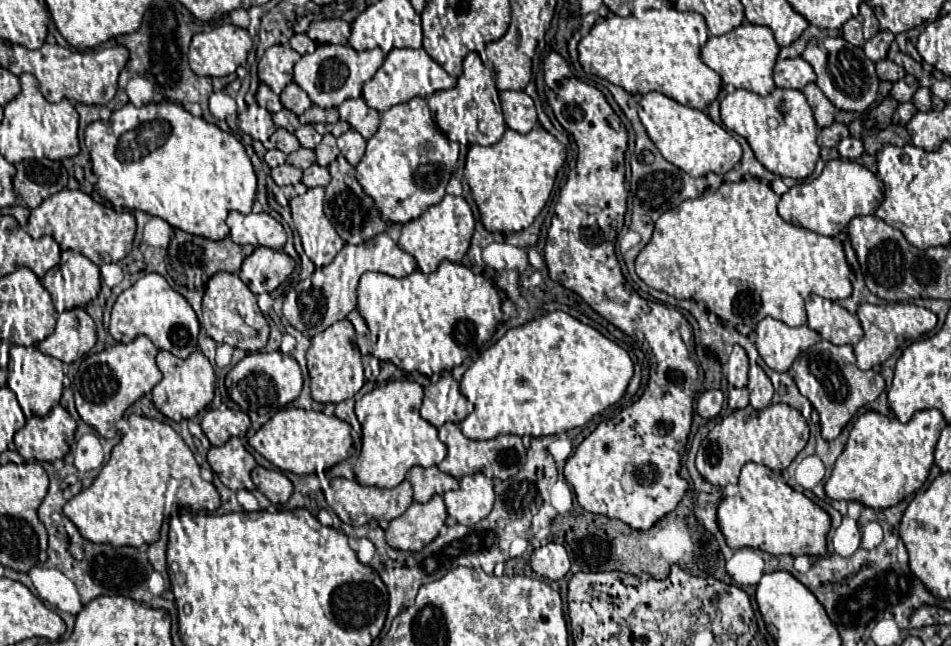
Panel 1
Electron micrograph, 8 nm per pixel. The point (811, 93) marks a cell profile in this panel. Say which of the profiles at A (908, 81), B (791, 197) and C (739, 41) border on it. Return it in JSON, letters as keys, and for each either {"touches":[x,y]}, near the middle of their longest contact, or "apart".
{"A":"apart","B":"apart","C":"apart"}

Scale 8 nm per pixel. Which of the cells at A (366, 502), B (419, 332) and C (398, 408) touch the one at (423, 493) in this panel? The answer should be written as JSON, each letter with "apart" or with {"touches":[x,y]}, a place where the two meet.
{"A":{"touches":[412,489]},"B":"apart","C":{"touches":[420,466]}}

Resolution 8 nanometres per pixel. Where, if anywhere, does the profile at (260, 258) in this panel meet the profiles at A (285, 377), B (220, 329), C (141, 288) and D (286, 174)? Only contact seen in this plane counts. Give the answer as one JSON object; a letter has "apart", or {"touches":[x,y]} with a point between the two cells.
{"A":"apart","B":{"touches":[246,285]},"C":"apart","D":"apart"}

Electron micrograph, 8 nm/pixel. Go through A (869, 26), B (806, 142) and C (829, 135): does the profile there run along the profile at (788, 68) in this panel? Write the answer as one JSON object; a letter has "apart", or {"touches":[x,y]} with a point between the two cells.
{"A":"apart","B":{"touches":[789,88]},"C":"apart"}

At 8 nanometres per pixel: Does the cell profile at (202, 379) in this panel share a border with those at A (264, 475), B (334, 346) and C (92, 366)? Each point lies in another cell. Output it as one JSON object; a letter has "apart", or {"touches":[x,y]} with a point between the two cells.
{"A":"apart","B":"apart","C":{"touches":[160,372]}}

